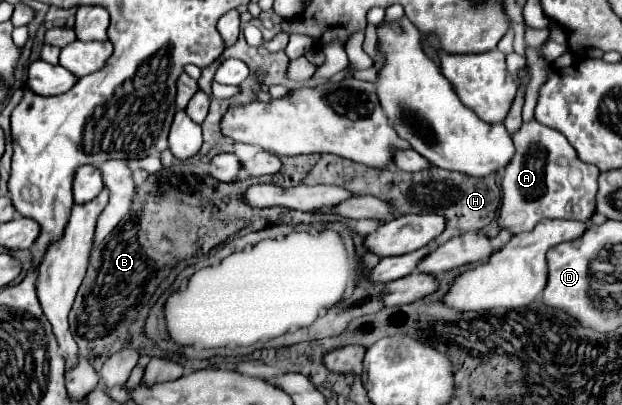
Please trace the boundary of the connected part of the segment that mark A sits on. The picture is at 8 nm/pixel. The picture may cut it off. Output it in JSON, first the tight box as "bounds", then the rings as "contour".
{"bounds":[498,119,598,233],"contour":[[[536,119],[522,123],[520,129],[512,135],[516,155],[512,163],[508,163],[504,177],[502,177],[502,207],[498,223],[502,229],[516,233],[532,231],[540,219],[574,219],[574,221],[588,221],[594,215],[594,201],[598,191],[598,167],[588,165],[576,157],[574,147],[560,135],[560,131],[552,131],[552,127],[544,127]]]}

